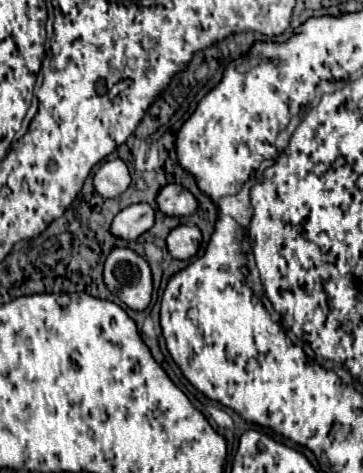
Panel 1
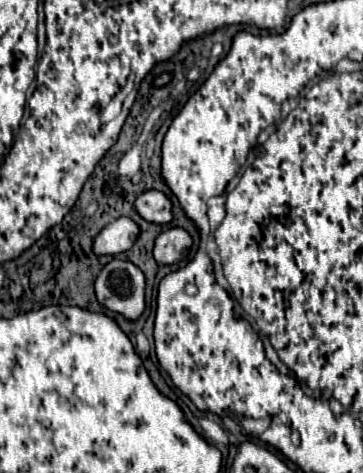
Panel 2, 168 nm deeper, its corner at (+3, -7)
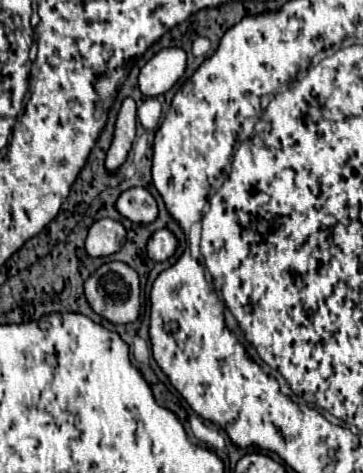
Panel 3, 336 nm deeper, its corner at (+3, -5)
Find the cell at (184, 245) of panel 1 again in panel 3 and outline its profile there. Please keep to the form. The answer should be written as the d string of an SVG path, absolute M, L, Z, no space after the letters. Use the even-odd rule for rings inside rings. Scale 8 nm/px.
M160 229L160 231L154 231L152 237L148 239L146 251L152 261L166 261L168 257L174 255L176 247L178 247L176 237L168 229Z

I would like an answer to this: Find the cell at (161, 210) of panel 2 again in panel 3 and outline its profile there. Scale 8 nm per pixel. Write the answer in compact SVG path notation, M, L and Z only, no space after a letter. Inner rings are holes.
M144 187L126 189L114 203L116 211L130 219L132 223L152 223L158 217L158 207L154 197Z

